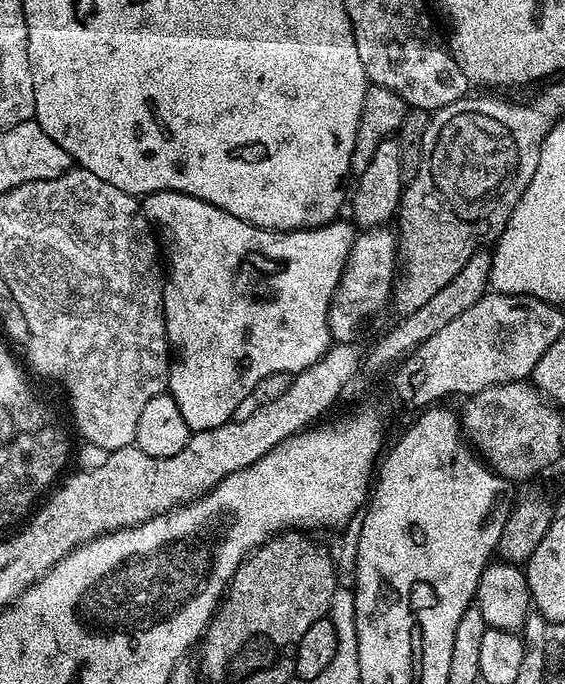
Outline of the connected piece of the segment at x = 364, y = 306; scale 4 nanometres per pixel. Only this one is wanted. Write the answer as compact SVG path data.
M381 226L361 231L348 251L344 273L332 295L328 311L328 325L333 341L348 342L360 332L371 316L389 307L392 285L398 276L398 236L391 227Z

